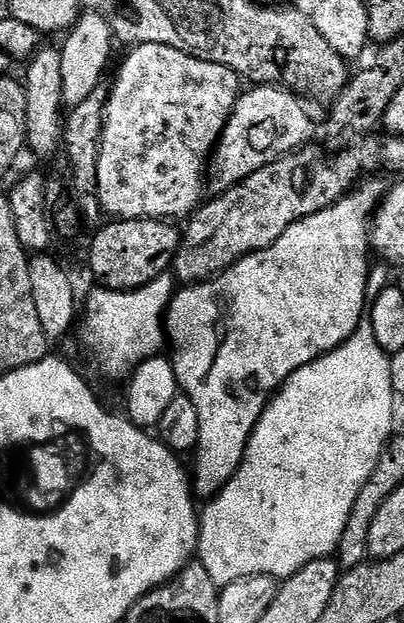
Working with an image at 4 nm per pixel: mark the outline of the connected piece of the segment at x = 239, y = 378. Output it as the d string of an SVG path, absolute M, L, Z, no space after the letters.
M365 180L360 183L352 192L338 200L334 206L328 206L323 212L315 212L287 228L275 244L263 248L254 254L248 254L246 258L240 258L234 266L229 266L222 274L208 282L199 282L186 285L174 293L173 299L169 301L169 309L165 315L165 329L167 331L167 342L173 346L171 361L173 371L177 377L178 387L188 396L191 404L199 411L199 440L193 462L191 466L191 485L202 499L208 500L217 494L235 476L239 464L243 460L243 452L247 448L247 440L259 420L259 416L265 410L265 405L269 399L281 389L281 385L286 382L299 368L311 364L316 358L321 358L327 352L339 348L355 332L355 328L363 321L367 314L367 303L365 300L365 289L369 279L371 261L371 243L369 241L369 231L371 229L371 219L381 201L385 197L387 189L386 183L373 182L377 180Z

